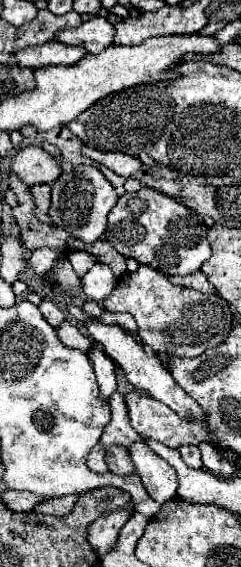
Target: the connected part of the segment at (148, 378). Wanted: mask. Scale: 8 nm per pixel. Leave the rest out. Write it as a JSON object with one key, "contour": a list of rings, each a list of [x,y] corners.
{"contour":[[[88,318],[88,320],[84,322],[84,326],[88,328],[92,340],[96,340],[96,342],[104,348],[104,352],[122,368],[122,372],[126,374],[128,382],[130,382],[134,388],[144,390],[144,394],[148,394],[148,396],[152,396],[152,398],[168,404],[178,416],[182,416],[182,418],[186,418],[186,420],[204,420],[204,410],[202,410],[194,400],[190,400],[190,396],[174,382],[174,378],[170,376],[170,372],[168,372],[168,370],[162,366],[162,362],[158,360],[158,356],[154,356],[154,354],[148,356],[146,350],[144,350],[144,346],[138,344],[128,332],[124,332],[124,330],[122,330],[120,326],[116,326],[116,324],[102,324],[102,322],[94,320],[94,318]]]}

